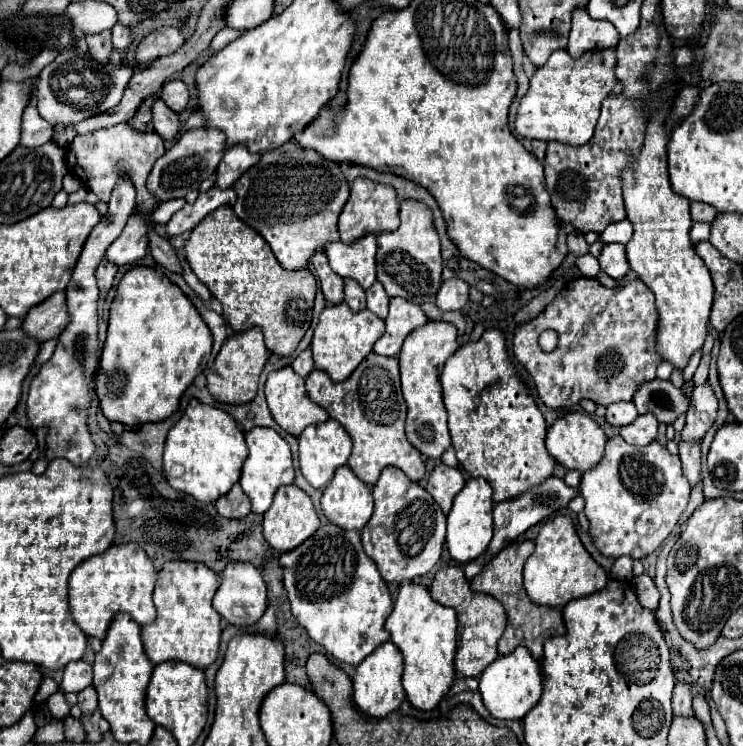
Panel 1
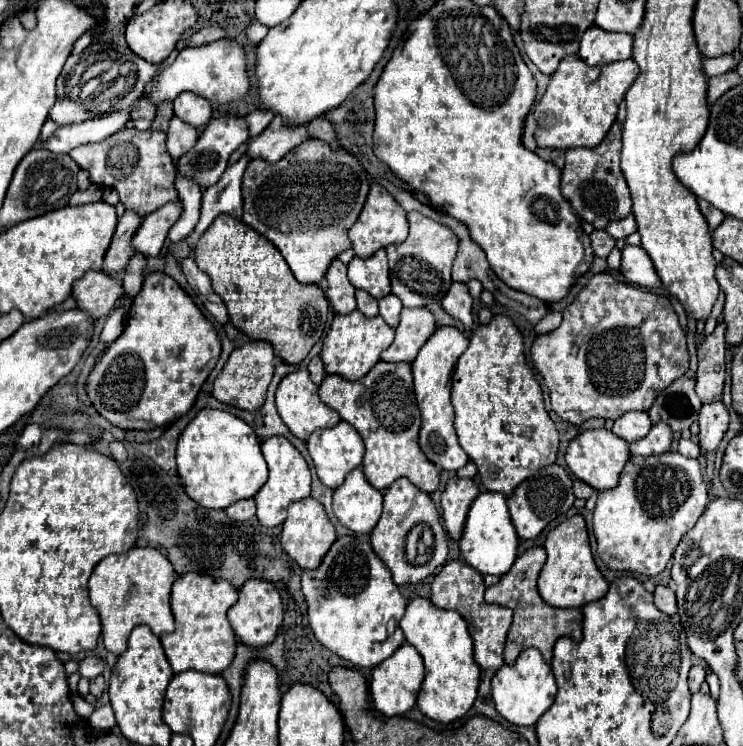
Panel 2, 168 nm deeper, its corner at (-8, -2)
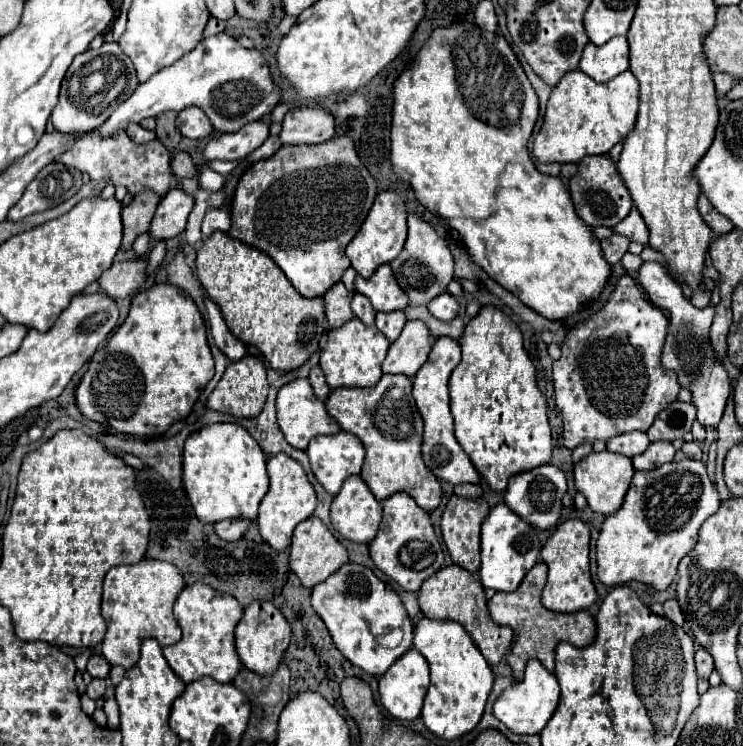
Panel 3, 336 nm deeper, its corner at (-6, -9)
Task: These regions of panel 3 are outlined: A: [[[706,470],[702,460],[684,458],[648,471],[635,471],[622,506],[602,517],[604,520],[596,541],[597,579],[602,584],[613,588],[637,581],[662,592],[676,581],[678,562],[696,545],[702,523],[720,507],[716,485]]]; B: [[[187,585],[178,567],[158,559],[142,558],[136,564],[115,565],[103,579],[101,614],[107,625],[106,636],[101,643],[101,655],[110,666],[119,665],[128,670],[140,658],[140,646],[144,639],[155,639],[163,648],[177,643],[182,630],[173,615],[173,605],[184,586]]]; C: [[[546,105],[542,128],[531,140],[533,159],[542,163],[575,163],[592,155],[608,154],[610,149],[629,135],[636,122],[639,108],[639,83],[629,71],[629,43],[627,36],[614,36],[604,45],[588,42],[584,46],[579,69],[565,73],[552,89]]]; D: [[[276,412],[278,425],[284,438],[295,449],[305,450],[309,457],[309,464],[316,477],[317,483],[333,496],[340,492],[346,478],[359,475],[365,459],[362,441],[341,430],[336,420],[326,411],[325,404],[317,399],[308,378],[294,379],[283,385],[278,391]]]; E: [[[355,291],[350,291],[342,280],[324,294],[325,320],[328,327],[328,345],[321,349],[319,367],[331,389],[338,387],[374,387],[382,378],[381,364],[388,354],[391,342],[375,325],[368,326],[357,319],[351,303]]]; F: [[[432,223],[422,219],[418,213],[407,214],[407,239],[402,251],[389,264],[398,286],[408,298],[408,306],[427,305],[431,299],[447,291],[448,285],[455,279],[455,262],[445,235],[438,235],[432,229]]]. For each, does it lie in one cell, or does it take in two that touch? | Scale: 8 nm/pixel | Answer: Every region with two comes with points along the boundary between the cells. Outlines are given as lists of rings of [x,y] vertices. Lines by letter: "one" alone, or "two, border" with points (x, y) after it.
A: one
B: one
C: two, border (578, 69), (596, 81), (608, 80), (620, 72), (628, 70)
D: two, border (340, 430), (333, 434), (314, 436), (308, 442), (305, 449)
E: two, border (355, 316), (335, 328), (328, 329)
F: one

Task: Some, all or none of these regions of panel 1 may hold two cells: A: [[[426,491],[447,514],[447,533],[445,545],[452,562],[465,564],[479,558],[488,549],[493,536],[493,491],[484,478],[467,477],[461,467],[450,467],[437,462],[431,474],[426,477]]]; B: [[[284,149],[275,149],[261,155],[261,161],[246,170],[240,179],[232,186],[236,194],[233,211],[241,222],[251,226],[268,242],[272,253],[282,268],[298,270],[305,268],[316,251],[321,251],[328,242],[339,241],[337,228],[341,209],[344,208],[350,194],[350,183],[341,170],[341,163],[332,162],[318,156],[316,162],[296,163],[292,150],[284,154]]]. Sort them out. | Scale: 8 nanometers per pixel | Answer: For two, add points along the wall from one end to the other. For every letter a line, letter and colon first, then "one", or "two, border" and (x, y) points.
A: two, border (466, 476), (463, 486), (452, 499), (451, 507), (447, 513)
B: one

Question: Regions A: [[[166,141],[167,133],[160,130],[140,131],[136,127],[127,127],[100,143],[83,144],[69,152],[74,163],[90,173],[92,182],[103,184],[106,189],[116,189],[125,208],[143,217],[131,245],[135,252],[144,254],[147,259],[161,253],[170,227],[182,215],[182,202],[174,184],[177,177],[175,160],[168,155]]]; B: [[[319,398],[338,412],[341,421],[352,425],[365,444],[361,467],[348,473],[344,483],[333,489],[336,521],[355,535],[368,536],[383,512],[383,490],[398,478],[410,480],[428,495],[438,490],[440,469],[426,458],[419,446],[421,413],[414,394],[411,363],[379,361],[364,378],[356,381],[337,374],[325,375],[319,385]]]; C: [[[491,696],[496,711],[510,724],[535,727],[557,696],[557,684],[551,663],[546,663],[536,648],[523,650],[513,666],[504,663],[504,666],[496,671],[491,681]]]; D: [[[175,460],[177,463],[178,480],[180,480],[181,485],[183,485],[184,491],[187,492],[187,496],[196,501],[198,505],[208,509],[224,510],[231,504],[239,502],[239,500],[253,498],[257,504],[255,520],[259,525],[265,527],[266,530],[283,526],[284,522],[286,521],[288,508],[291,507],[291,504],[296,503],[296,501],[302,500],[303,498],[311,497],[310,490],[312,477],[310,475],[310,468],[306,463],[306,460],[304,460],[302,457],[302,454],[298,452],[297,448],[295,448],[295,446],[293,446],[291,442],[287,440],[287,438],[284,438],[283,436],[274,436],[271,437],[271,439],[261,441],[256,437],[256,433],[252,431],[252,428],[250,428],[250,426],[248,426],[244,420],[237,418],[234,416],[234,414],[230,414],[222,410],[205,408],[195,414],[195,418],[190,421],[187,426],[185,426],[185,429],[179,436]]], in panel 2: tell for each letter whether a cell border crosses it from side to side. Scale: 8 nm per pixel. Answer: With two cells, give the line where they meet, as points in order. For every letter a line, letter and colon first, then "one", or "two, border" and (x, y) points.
A: two, border (178, 200), (167, 201), (143, 217)
B: two, border (361, 467), (362, 473), (367, 480), (382, 491)
C: one
D: two, border (261, 441), (260, 450), (268, 475), (267, 480), (259, 488), (253, 499)

